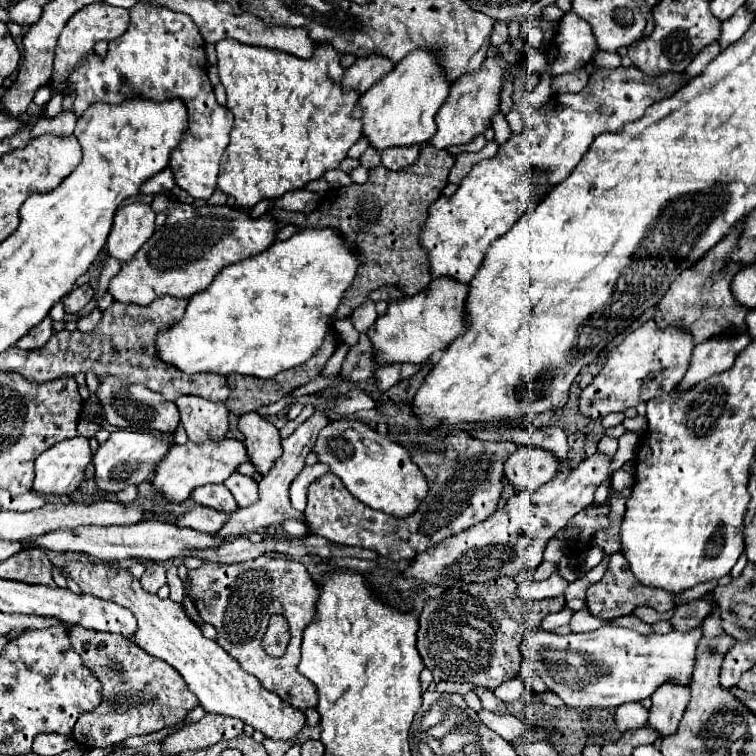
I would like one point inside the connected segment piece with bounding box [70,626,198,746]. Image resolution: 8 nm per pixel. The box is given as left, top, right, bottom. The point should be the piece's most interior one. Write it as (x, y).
(149, 695)

